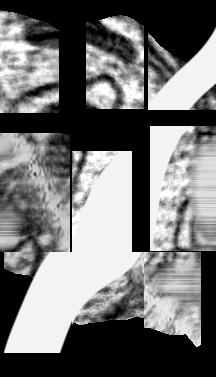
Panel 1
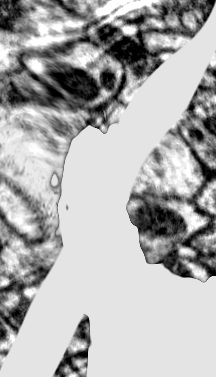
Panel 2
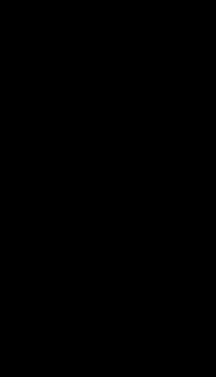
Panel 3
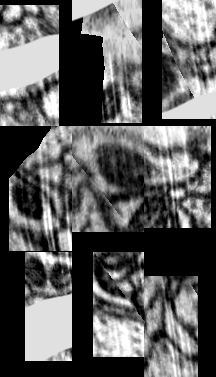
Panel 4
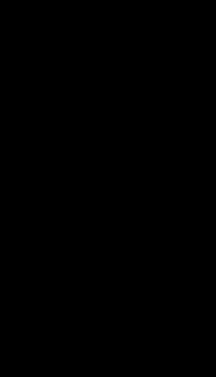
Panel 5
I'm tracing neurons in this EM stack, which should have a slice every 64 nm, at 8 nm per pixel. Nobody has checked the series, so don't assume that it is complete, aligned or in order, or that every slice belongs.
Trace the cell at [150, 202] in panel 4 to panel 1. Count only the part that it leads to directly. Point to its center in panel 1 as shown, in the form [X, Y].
[17, 196]

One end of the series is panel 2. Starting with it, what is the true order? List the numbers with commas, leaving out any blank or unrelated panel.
2, 4, 1

